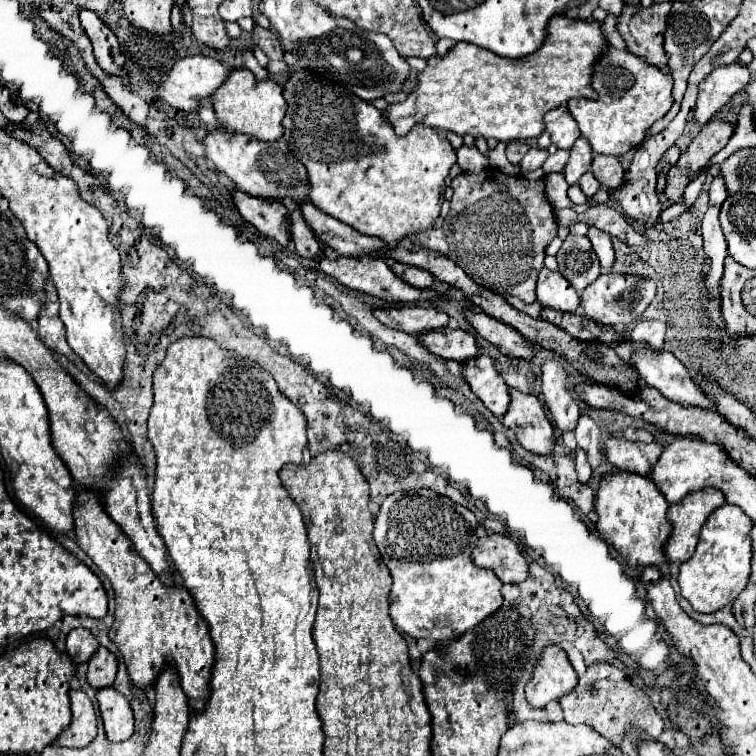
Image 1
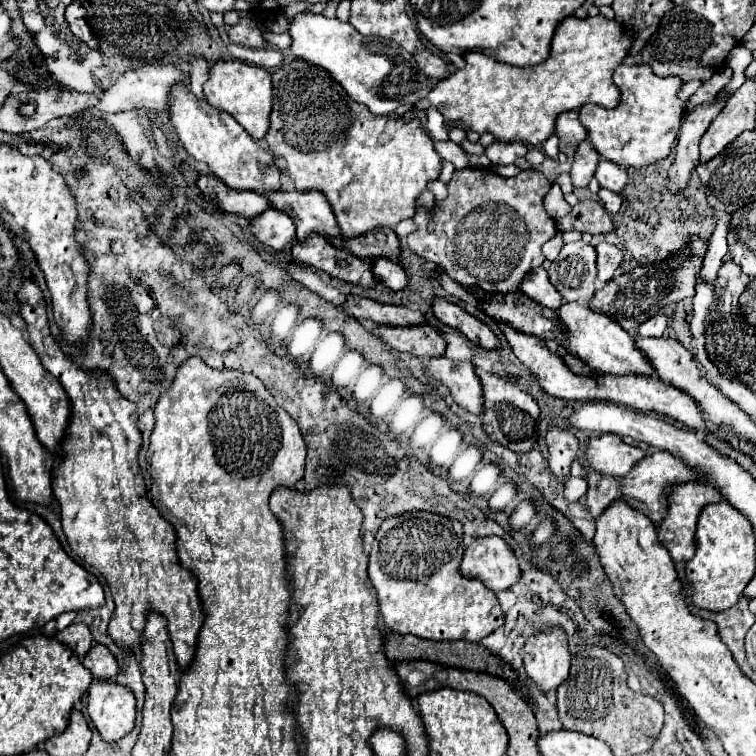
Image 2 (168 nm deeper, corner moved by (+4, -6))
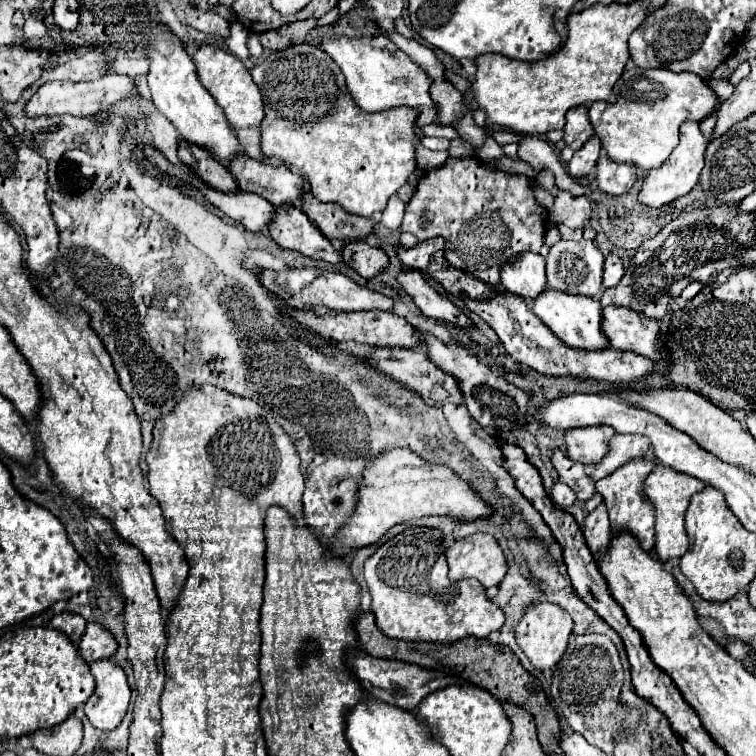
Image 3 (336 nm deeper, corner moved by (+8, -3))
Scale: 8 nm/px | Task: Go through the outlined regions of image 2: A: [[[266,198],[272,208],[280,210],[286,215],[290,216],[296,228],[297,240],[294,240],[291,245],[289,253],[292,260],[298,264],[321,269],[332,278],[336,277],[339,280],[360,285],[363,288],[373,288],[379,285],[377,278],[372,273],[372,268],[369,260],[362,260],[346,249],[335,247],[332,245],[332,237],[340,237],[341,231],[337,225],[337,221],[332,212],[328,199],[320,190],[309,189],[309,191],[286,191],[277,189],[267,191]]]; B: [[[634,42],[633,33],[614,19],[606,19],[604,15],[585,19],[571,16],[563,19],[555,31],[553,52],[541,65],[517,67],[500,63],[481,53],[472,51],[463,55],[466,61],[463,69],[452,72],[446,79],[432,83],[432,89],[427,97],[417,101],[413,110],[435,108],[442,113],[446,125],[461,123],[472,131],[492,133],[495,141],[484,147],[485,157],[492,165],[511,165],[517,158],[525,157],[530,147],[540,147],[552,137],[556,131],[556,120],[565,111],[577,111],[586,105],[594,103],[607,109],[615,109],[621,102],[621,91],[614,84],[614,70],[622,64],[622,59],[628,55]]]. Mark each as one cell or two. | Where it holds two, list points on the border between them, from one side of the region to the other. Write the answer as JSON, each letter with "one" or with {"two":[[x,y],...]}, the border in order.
{"A":{"two":[[297,240],[302,240],[311,232],[319,233],[330,240]]},"B":{"two":[[495,140],[519,140],[529,147]]}}

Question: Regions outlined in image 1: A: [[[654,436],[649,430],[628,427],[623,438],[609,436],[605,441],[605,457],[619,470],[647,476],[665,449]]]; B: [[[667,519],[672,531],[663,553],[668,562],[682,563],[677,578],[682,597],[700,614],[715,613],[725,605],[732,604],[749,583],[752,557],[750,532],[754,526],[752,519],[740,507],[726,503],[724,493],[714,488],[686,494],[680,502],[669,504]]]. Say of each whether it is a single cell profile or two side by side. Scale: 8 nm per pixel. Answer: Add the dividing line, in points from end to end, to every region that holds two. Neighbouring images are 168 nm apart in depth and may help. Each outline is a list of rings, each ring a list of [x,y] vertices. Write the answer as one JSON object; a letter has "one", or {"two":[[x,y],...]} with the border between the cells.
{"A":{"two":[[623,438],[641,442],[654,440]]},"B":{"two":[[725,502],[705,520],[701,526],[694,552],[682,563]]}}

